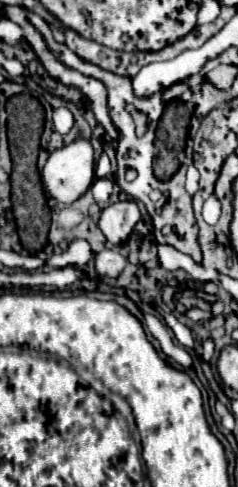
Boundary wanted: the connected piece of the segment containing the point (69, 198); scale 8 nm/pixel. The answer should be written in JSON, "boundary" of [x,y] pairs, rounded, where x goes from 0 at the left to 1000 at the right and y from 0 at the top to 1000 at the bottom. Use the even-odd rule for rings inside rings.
{"boundary":[[[328,281],[311,294],[235,306],[176,351],[176,372],[218,409],[294,421],[336,409],[395,372],[395,306]]]}

